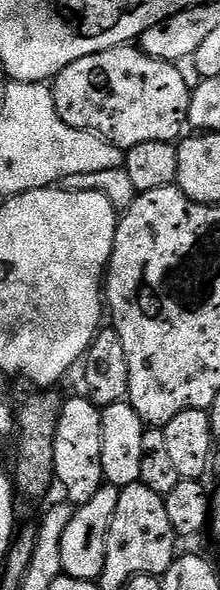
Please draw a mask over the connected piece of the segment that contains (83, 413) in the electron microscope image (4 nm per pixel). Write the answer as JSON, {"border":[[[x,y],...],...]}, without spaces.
{"border":[[[66,397],[61,403],[61,415],[55,428],[55,448],[53,472],[59,486],[65,489],[67,497],[74,507],[87,504],[95,492],[105,482],[103,472],[103,424],[101,423],[102,407],[90,402],[88,397]]]}

